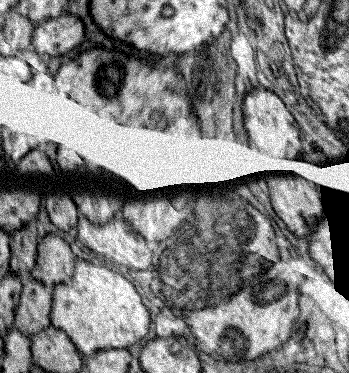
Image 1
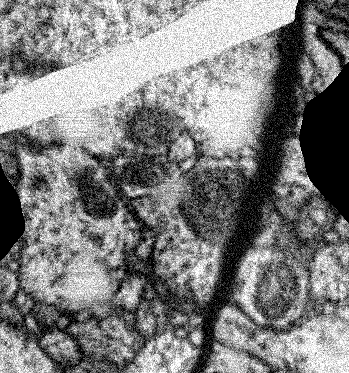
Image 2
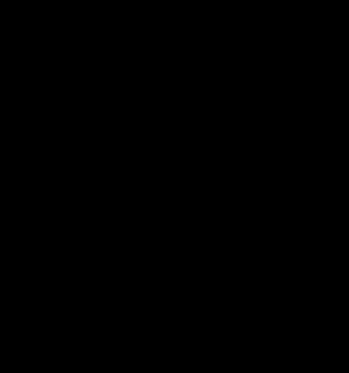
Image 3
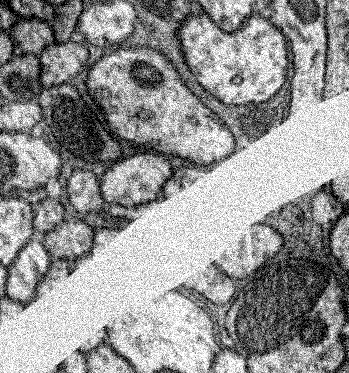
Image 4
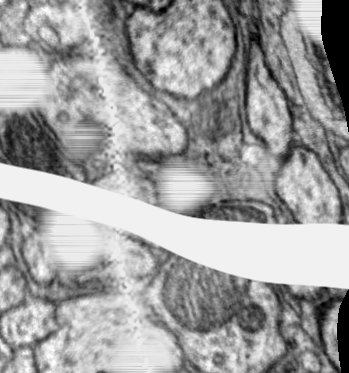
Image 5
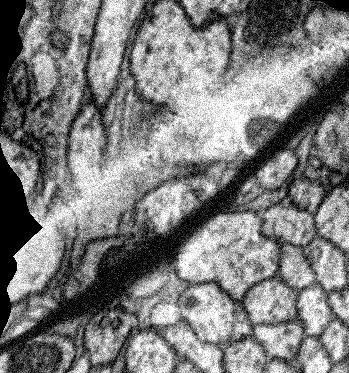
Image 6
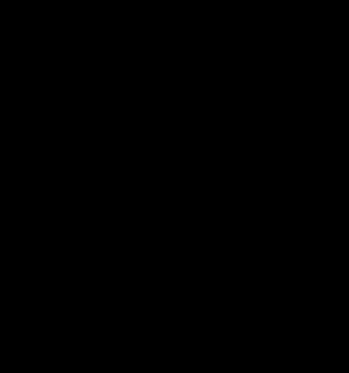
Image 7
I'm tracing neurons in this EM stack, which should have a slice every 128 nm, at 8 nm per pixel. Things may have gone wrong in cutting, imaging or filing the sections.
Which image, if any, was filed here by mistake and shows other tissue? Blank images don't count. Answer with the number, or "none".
2

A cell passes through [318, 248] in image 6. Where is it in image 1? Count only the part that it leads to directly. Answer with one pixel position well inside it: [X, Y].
[5, 297]

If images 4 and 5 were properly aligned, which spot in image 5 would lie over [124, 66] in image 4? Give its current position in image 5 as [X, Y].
[80, 83]

